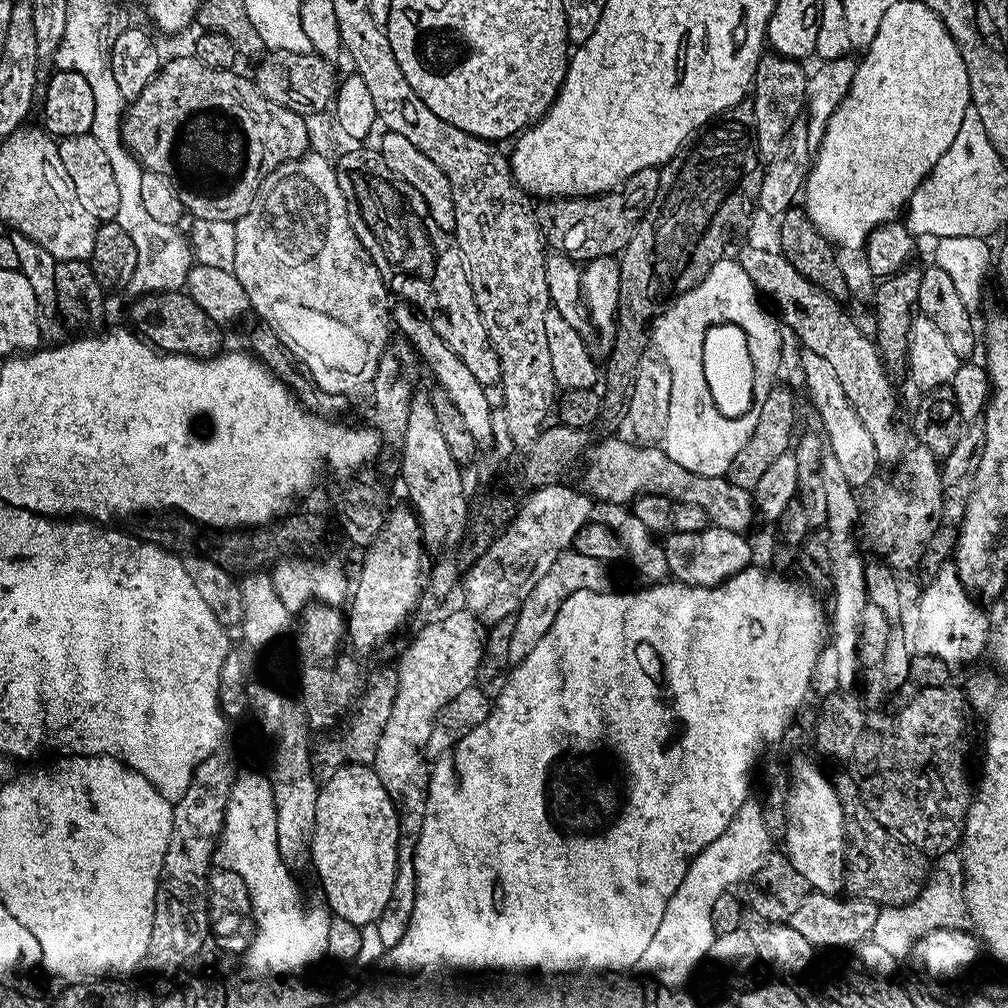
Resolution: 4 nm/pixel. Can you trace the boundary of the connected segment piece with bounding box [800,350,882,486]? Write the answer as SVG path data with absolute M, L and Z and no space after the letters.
M807 350L801 353L800 368L804 371L804 384L808 387L808 396L812 399L817 414L820 415L820 424L824 427L822 436L826 441L827 451L832 452L834 458L838 458L843 472L846 473L846 482L854 486L870 483L875 478L876 471L881 471L882 468L878 450L874 450L874 441L870 439L866 426L862 426L858 414L854 414L854 406L850 406L846 394L842 394L842 386L839 385L830 362Z

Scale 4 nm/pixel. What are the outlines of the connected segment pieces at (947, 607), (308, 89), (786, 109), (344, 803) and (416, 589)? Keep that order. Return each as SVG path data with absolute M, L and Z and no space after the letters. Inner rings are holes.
M924 592L919 597L916 648L919 655L945 660L951 666L968 664L985 655L990 633L988 616L964 592Z
M271 50L259 61L254 75L256 90L261 92L270 102L282 106L286 110L296 112L299 116L313 118L319 112L329 111L338 87L338 75L332 70L333 65L315 52L295 52L294 50Z
M775 54L761 55L760 62L756 65L754 91L751 93L753 96L750 96L750 103L756 123L756 149L761 157L775 158L781 155L780 147L789 139L791 127L796 120L801 119L805 111L809 73L804 72L804 67L799 60Z
M350 764L335 771L320 789L310 864L320 875L327 907L347 922L372 926L392 897L402 821L375 767Z
M411 507L387 513L384 528L375 542L363 553L360 577L354 580L354 595L347 609L348 637L357 653L372 652L387 642L400 627L404 628L419 604L428 584L434 563L425 545L420 519Z

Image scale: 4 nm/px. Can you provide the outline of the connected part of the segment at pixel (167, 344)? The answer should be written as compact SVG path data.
M187 291L158 292L141 296L131 301L132 309L128 316L132 319L131 327L138 330L143 339L151 342L159 351L178 356L198 356L207 358L221 351L224 336L221 325L216 324L190 298Z

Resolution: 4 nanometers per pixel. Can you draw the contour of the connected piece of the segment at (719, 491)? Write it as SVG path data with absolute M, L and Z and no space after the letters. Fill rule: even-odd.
M604 440L591 449L582 488L593 500L628 506L641 496L665 496L683 504L698 506L715 527L741 534L749 531L747 528L751 526L752 519L757 519L758 516L753 493L749 489L734 486L727 475L694 474L686 470L686 466L678 466L674 458L664 453L663 447L631 443L627 444L624 440Z

